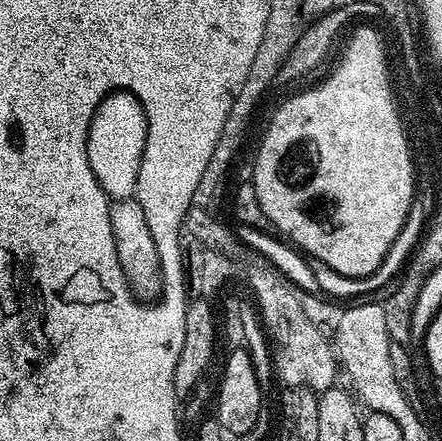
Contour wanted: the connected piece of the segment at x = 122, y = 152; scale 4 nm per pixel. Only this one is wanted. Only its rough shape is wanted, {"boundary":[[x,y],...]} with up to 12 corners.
{"boundary":[[116,85],[84,140],[103,196],[135,198],[150,141],[145,101]]}

